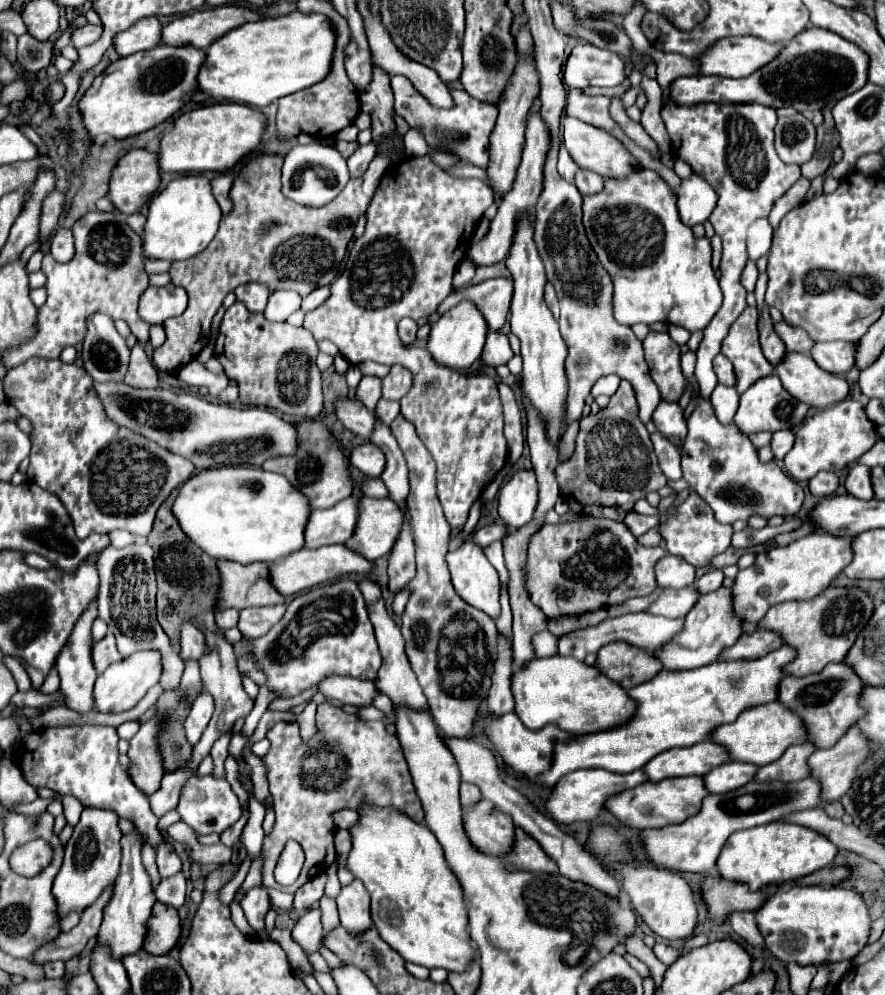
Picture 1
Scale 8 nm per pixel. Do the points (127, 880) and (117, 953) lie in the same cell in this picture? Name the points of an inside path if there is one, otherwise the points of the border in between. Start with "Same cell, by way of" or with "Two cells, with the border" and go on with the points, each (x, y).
Same cell, by way of (119, 914)

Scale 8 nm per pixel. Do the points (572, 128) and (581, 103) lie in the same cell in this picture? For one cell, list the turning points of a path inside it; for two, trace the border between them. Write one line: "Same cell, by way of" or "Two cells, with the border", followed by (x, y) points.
Two cells, with the border (566, 115), (587, 122), (591, 126), (602, 128), (624, 144)

